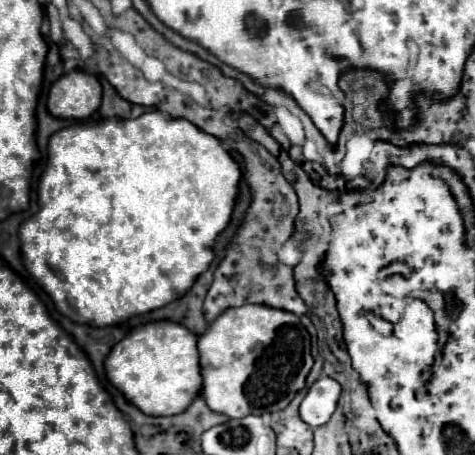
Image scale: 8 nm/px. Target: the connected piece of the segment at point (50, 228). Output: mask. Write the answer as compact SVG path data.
M151 111L143 113L137 119L99 119L89 125L69 125L65 129L59 129L49 137L49 149L47 149L47 167L41 173L39 179L39 211L31 215L19 231L21 237L21 251L23 251L23 261L27 271L37 279L37 283L51 295L55 307L59 313L69 317L75 323L87 323L87 325L97 325L97 327L107 327L107 325L117 325L121 321L127 321L133 315L143 315L155 309L165 307L173 299L181 299L185 291L193 285L195 277L203 271L209 269L215 251L215 239L217 235L229 225L235 201L239 195L239 181L241 181L241 167L239 163L231 157L227 149L223 149L221 141L187 119L171 119L163 115L161 111Z

